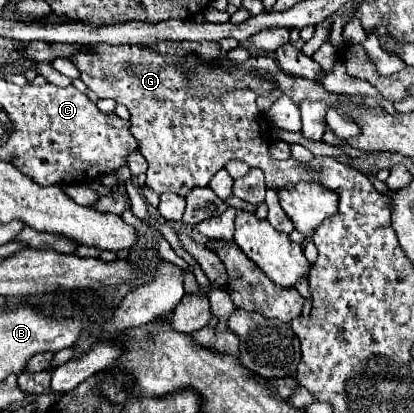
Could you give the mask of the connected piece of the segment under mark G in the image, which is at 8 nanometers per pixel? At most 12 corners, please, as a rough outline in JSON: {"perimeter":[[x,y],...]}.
{"perimeter":[[218,43],[92,45],[80,79],[130,111],[146,187],[188,195],[240,159],[280,191],[250,89],[190,97],[176,59],[242,63]]}

